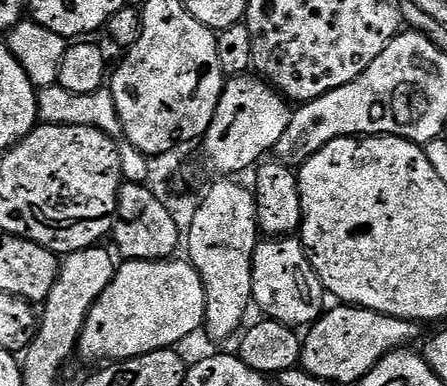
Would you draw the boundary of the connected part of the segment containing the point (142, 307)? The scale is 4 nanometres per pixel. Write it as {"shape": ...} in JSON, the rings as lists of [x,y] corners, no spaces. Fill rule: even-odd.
{"shape":[[[172,257],[169,259],[128,259],[120,262],[115,268],[115,276],[113,281],[109,281],[109,285],[105,289],[105,293],[101,293],[101,297],[97,297],[97,301],[89,309],[87,320],[83,323],[83,332],[79,338],[77,348],[78,354],[84,355],[87,359],[107,359],[103,361],[118,361],[121,359],[132,359],[133,357],[141,357],[145,353],[153,353],[154,351],[165,351],[174,348],[175,343],[182,341],[186,335],[191,335],[195,330],[204,326],[203,318],[205,317],[205,289],[201,285],[201,277],[197,273],[197,269],[183,257]]]}

